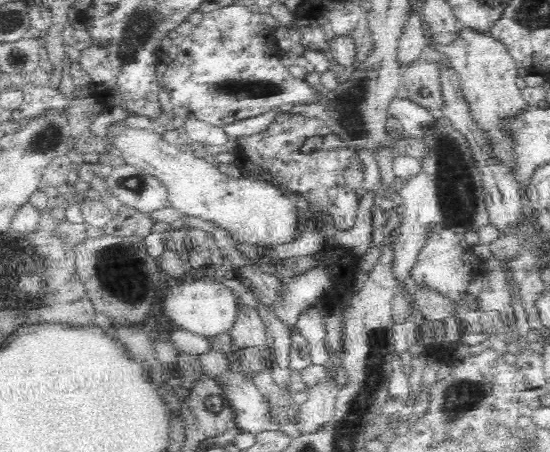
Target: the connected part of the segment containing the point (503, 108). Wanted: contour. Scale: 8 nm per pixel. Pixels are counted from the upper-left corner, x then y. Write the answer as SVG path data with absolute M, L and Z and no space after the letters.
M461 28L458 39L450 46L432 45L433 49L448 58L451 66L458 72L460 87L470 110L474 127L482 132L490 160L512 173L517 173L518 158L515 150L515 133L505 127L515 118L530 109L523 98L521 89L516 85L518 66L508 54L507 48L488 34L472 32Z

